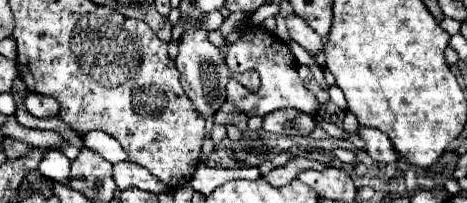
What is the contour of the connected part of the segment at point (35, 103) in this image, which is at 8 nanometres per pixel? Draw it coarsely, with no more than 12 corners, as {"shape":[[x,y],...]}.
{"shape":[[29,93],[25,107],[33,117],[55,117],[57,99]]}

